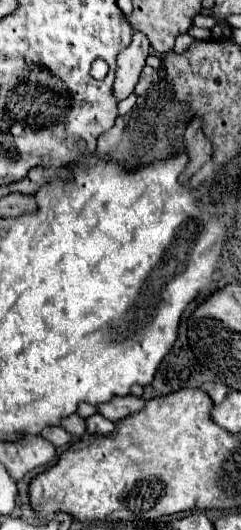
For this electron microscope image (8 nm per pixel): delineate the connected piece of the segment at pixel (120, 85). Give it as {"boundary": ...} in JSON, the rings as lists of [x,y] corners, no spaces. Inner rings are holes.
{"boundary":[[[133,32],[131,44],[117,56],[117,72],[115,72],[115,100],[121,102],[129,94],[133,94],[133,88],[139,80],[139,74],[145,66],[145,60],[149,56],[149,40],[141,32]]]}

